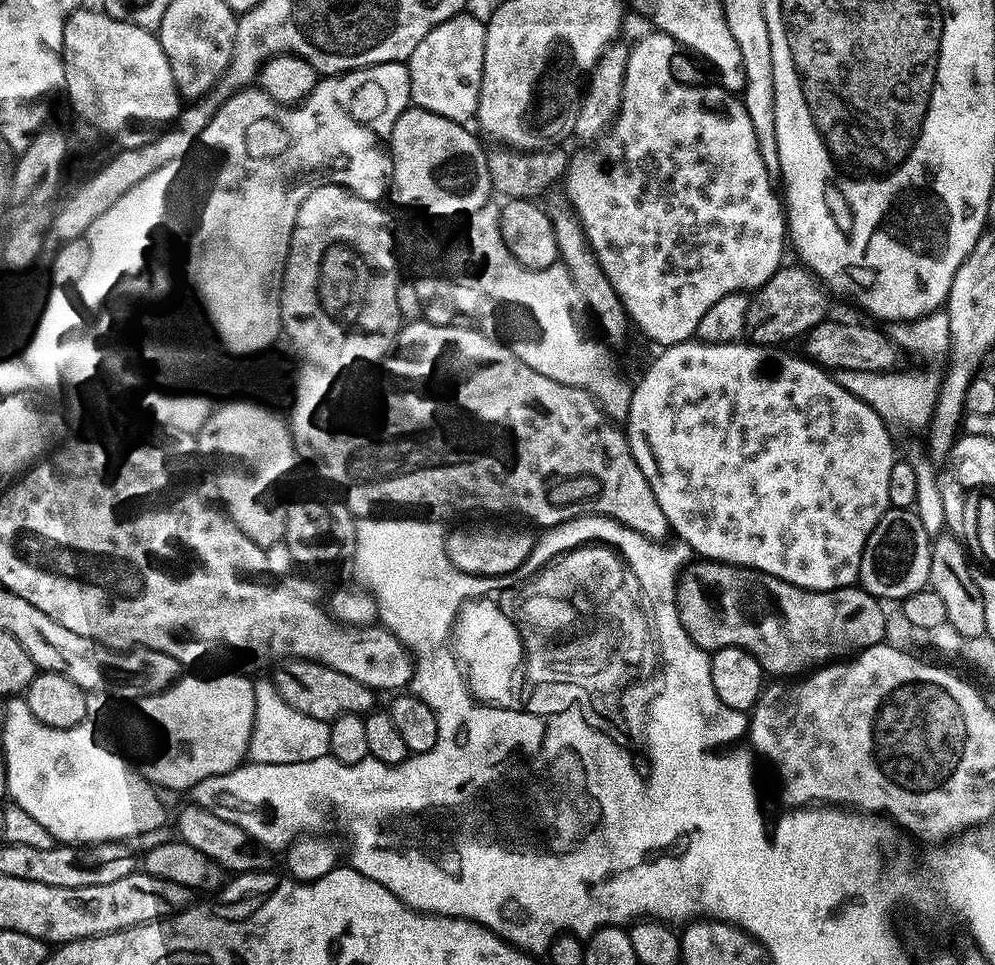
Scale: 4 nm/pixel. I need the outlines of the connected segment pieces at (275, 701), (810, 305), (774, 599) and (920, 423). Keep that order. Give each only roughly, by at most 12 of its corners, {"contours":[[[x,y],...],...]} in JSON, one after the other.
{"contours":[[[256,680],[247,759],[310,762],[330,753],[329,721],[294,710]],[[779,268],[749,299],[751,343],[777,347],[827,319],[809,268]],[[701,559],[680,621],[709,654],[741,648],[796,678],[881,643],[860,586],[808,592]],[[835,372],[885,423],[925,429],[939,379]]]}

